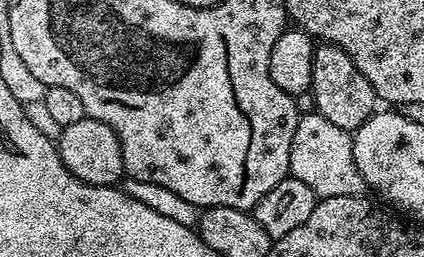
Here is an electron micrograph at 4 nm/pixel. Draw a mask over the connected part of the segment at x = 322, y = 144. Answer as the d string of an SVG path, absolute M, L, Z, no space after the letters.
M316 112L305 113L298 119L295 136L292 138L291 160L289 168L292 177L302 180L317 196L325 198L325 190L333 190L333 196L355 195L360 197L367 186L357 186L357 178L353 174L360 174L354 158L353 139L350 131L343 130L331 124L326 117Z

